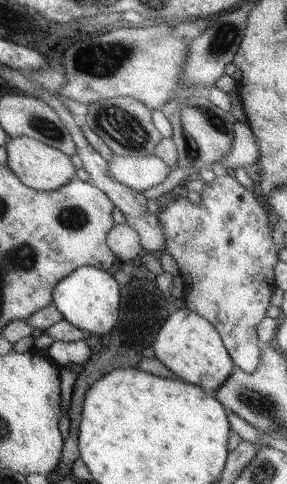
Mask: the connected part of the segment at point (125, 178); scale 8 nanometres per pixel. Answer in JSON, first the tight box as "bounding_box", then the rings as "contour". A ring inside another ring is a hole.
{"bounding_box":[107,154,173,193],"contour":[[[155,154],[144,157],[114,155],[107,160],[107,164],[108,174],[116,182],[141,193],[164,182],[173,170],[160,156]]]}

